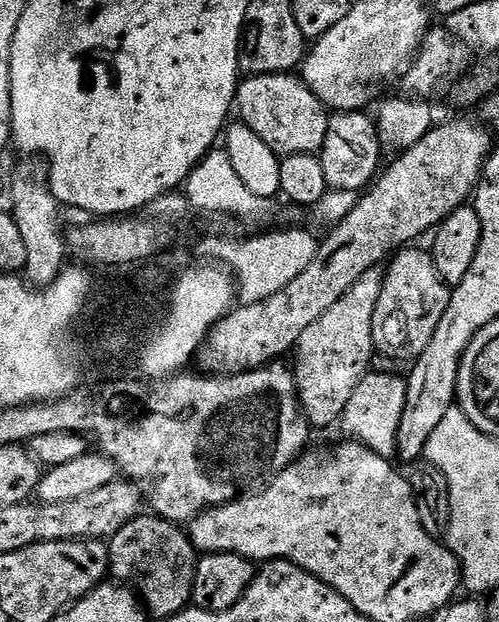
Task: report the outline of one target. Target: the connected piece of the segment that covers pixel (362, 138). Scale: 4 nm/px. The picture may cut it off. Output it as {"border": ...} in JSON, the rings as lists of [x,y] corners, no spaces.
{"border":[[[364,110],[336,112],[328,121],[326,142],[318,155],[322,168],[326,170],[326,182],[329,189],[354,193],[367,189],[382,168],[382,163],[380,164],[382,149],[376,133],[375,119]]]}

